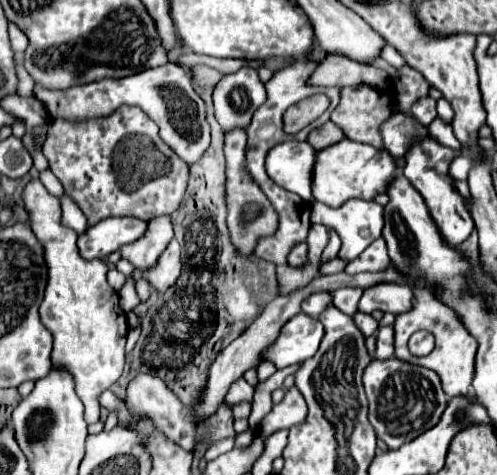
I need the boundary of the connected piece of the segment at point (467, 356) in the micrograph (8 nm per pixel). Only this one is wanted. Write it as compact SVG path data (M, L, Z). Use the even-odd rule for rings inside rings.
M414 289L414 309L396 315L394 321L394 339L396 339L396 353L394 357L412 365L422 365L428 367L432 371L436 371L442 379L442 387L444 393L448 397L458 397L458 395L470 395L470 387L472 387L472 379L474 379L474 357L476 357L476 349L478 349L478 341L470 335L470 331L462 325L460 317L442 301L438 301L438 297L434 293L430 293L428 289ZM416 331L430 331L436 337L436 347L430 355L426 357L414 357L408 351L408 339L412 333Z

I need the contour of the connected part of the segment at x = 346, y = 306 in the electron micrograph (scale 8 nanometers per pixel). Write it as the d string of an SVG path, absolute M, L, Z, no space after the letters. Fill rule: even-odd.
M344 287L333 293L333 304L346 315L354 315L358 301L362 297L361 288Z

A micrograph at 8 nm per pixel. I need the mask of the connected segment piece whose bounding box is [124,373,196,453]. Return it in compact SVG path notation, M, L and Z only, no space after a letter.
M136 375L128 387L126 387L126 407L136 415L136 417L148 417L158 431L162 431L166 435L166 439L174 441L176 445L180 445L186 451L194 451L194 443L196 443L196 421L192 417L192 413L188 411L188 407L178 399L178 395L156 375Z

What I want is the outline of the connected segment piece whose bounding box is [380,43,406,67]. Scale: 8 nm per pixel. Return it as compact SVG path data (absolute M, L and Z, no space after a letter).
M388 43L382 47L380 57L382 57L384 61L388 61L392 67L402 67L402 65L406 63L406 61L404 61L404 57L402 57L402 55L392 47L392 45L388 45Z

